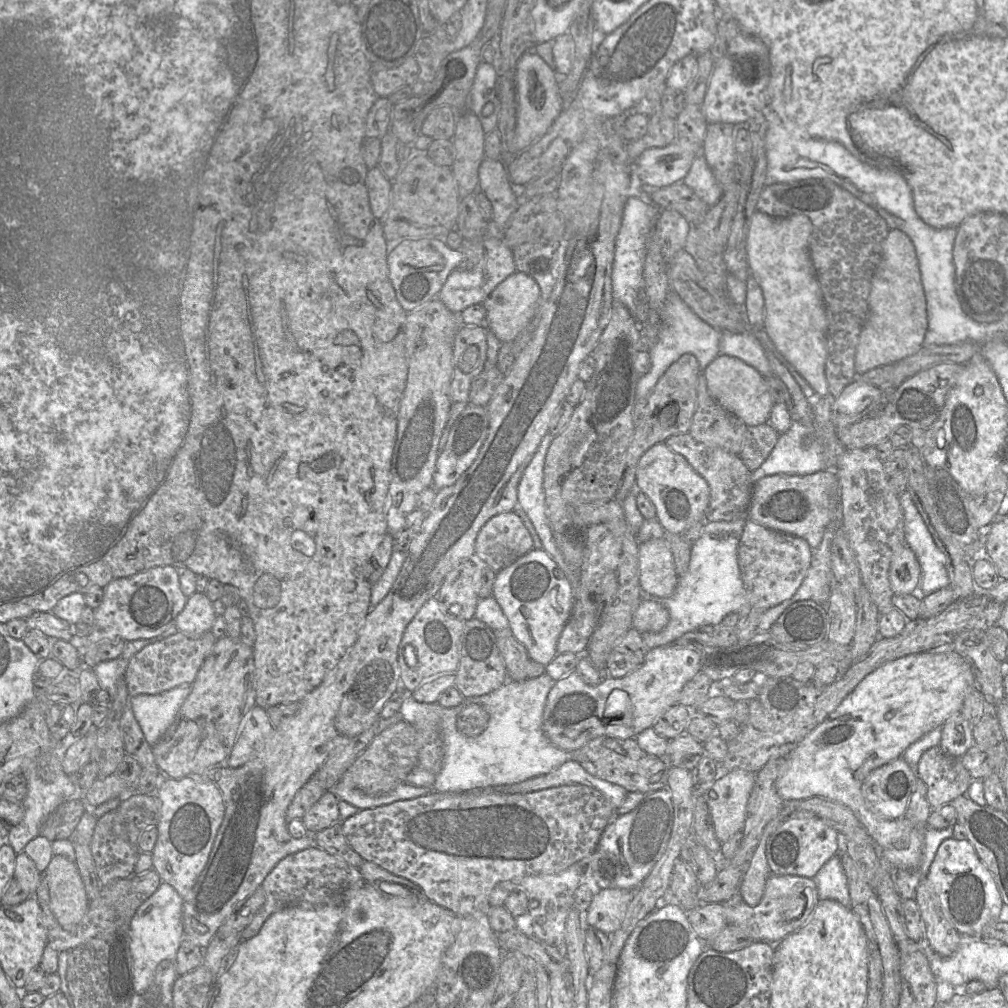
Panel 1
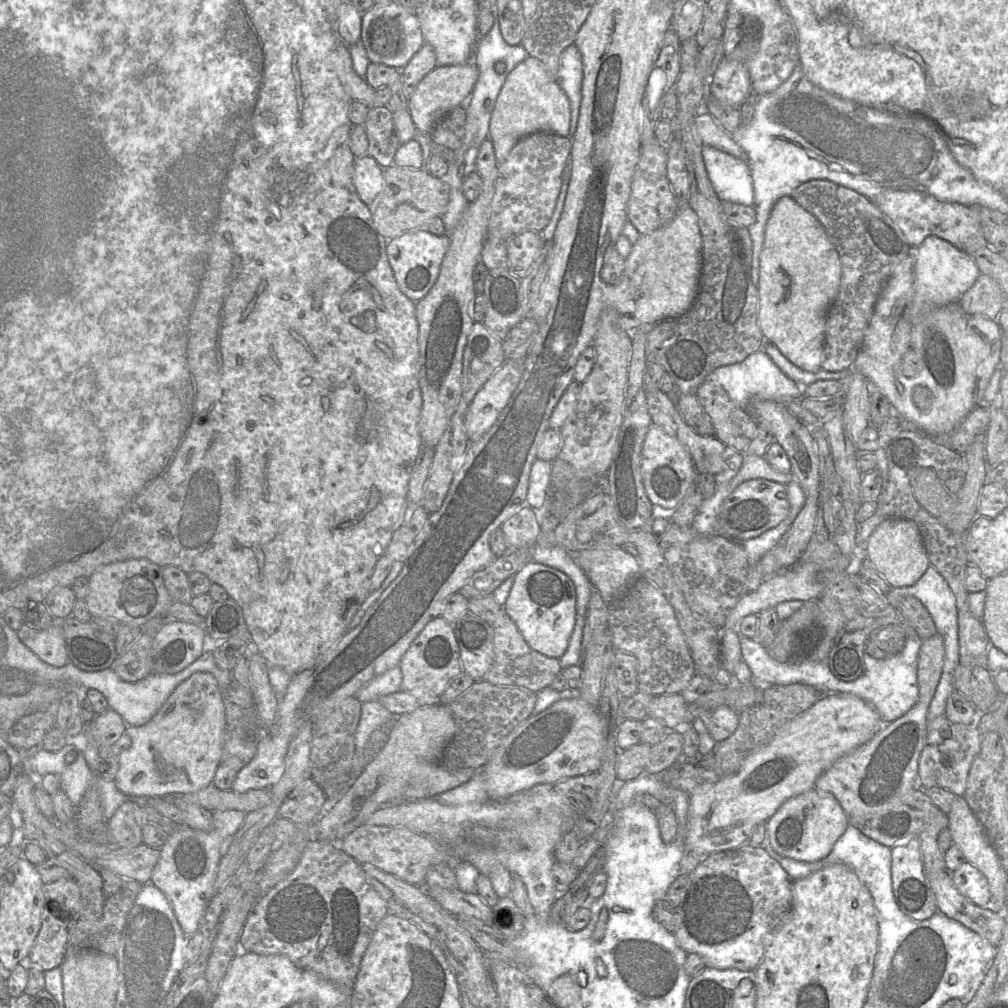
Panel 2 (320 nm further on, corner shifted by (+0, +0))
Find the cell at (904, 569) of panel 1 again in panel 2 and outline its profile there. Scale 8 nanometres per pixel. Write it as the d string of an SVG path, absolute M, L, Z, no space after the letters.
M904 518L883 520L868 538L864 553L891 588L914 585L930 565L917 524Z

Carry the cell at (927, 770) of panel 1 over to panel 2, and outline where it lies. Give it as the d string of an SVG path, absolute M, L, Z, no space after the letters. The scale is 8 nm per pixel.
M945 715L929 720L925 744L918 763L918 786L924 790L940 787L956 797L963 797L972 762L980 755L980 739L976 725L955 724Z

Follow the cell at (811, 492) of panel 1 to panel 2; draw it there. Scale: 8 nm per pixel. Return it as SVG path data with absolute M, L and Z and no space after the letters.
M751 479L741 483L723 502L718 516L717 535L743 542L776 527L788 515L787 488L767 479Z

